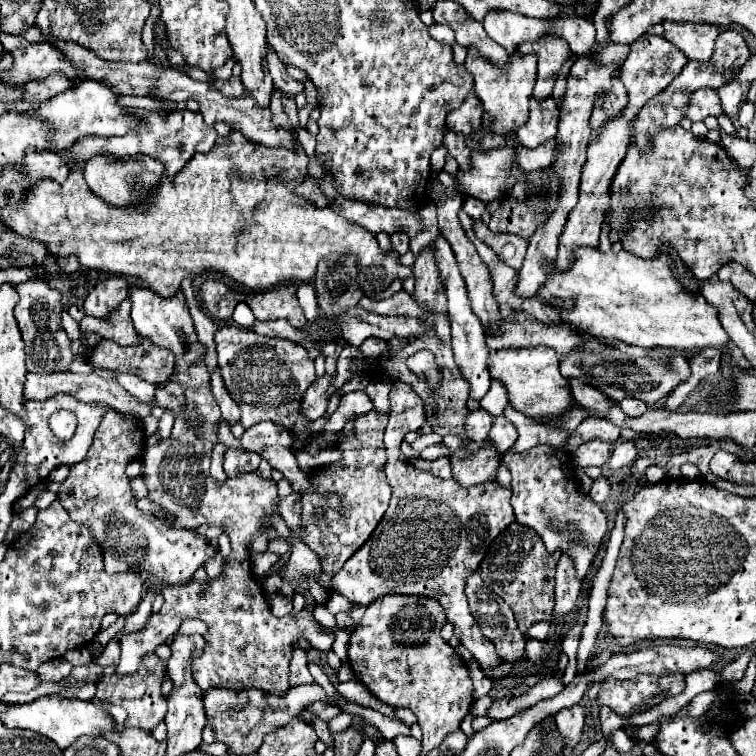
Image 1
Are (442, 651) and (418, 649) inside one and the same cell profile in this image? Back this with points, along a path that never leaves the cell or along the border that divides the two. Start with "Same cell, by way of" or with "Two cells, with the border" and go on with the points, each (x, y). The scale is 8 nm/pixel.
Same cell, by way of (431, 658)

